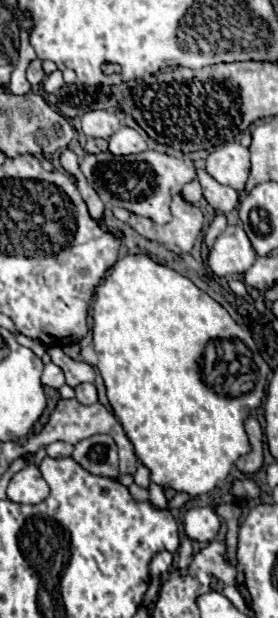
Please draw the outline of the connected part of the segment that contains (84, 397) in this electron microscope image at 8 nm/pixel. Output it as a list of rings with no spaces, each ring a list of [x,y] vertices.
[[[80,384],[74,388],[76,392],[76,400],[82,402],[82,404],[94,404],[98,402],[98,396],[96,396],[96,386],[94,384]]]

